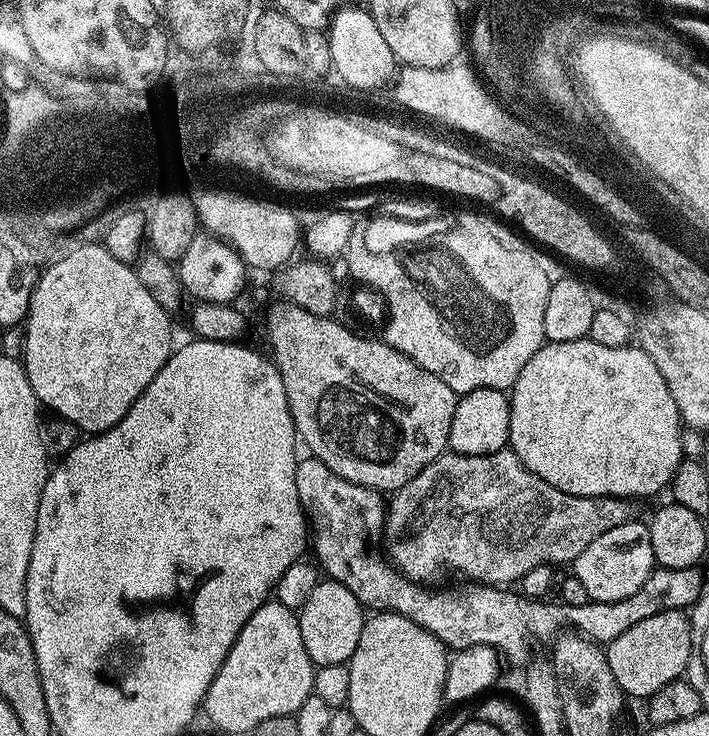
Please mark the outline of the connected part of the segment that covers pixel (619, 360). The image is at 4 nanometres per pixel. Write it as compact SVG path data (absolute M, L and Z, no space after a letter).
M575 340L574 342L545 342L533 354L528 362L522 366L515 382L512 383L508 396L509 430L507 447L530 470L530 474L538 474L542 482L550 482L550 486L558 486L566 494L575 496L622 496L632 498L636 496L652 496L669 487L674 473L677 471L680 455L684 448L680 445L680 428L682 419L674 398L667 389L658 368L639 346L598 346L598 342L589 340Z

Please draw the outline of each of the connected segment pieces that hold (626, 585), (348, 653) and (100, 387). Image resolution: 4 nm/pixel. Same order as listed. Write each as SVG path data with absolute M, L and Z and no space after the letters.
M633 518L622 526L614 526L614 530L606 530L606 534L594 538L582 554L571 561L571 571L586 586L589 601L601 604L602 602L618 602L622 598L630 598L646 578L650 578L653 568L657 567L654 558L654 546L650 546L650 530L647 523Z
M321 579L310 590L310 598L306 598L304 605L298 609L302 642L313 665L347 664L358 646L358 638L362 634L362 626L366 619L364 605L346 590L346 586L337 580Z
M103 243L84 244L81 248L76 248L73 252L68 252L64 257L53 259L49 266L39 273L38 279L35 281L32 289L32 295L29 298L28 310L26 313L28 320L28 328L23 329L23 357L24 372L28 376L28 381L32 387L37 401L41 405L44 404L49 408L49 413L61 416L64 420L68 420L84 434L99 434L110 430L128 411L130 406L134 406L134 402L146 390L146 386L150 386L150 382L154 382L156 375L162 370L162 366L167 362L170 353L173 351L172 328L168 320L169 315L164 313L162 308L154 302L146 291L146 286L142 286L142 282L138 278L138 274L133 267L118 262L116 258L104 249Z

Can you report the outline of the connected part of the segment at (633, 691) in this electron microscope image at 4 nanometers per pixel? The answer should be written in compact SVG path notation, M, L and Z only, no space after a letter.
M679 608L662 610L634 622L606 646L610 670L622 693L629 697L647 698L655 694L666 682L681 679L687 673L692 653L692 622L687 611Z

